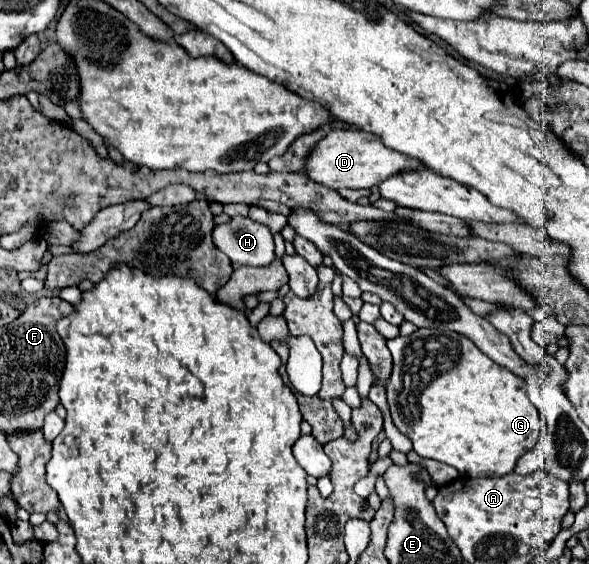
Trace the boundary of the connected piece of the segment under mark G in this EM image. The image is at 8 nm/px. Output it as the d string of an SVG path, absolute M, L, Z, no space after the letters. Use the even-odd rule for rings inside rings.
M419 328L409 336L389 340L387 348L393 354L393 374L385 386L391 416L395 426L411 438L419 456L445 462L465 476L505 476L539 442L545 422L525 390L519 388L519 378L483 354L467 336Z

